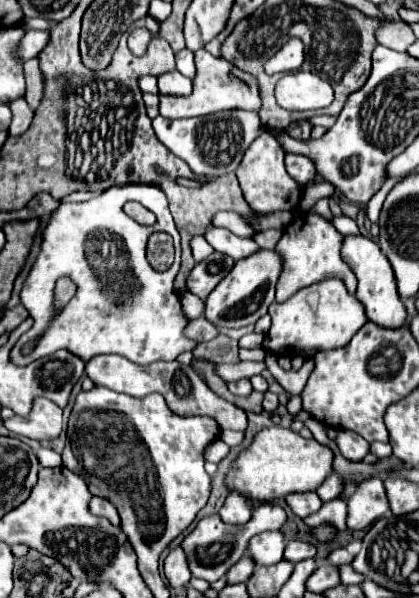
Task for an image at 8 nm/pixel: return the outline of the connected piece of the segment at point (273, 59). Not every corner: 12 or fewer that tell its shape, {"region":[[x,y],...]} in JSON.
{"region":[[289,39],[265,63],[265,71],[297,71],[305,61],[305,47]]}

